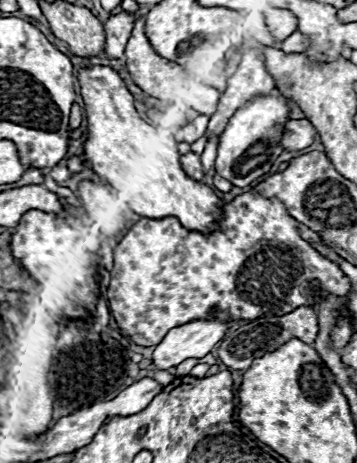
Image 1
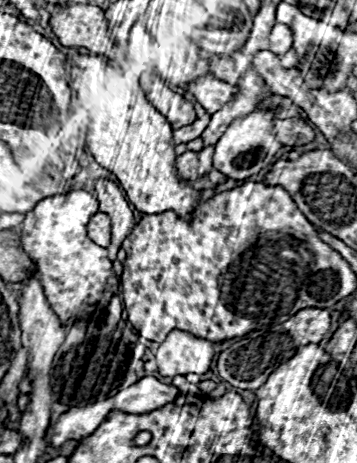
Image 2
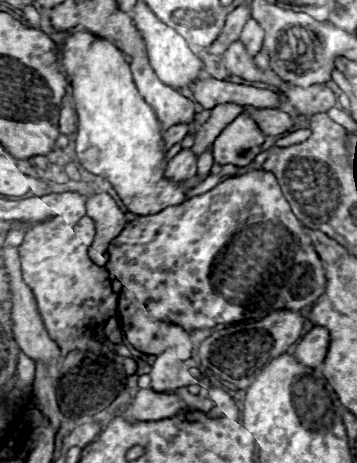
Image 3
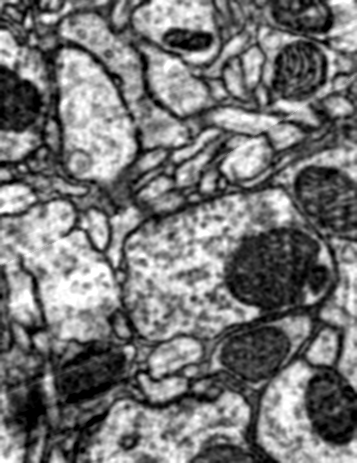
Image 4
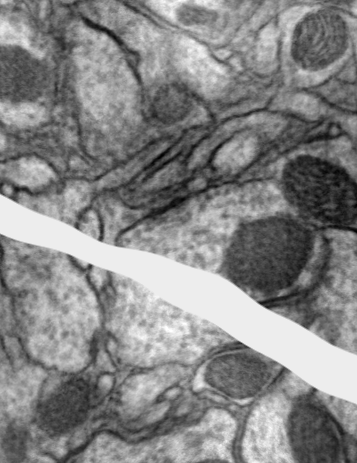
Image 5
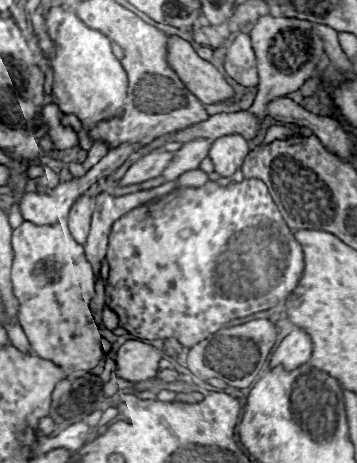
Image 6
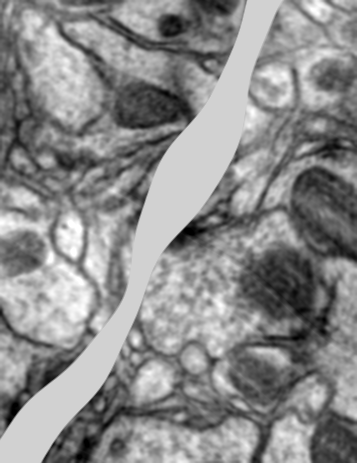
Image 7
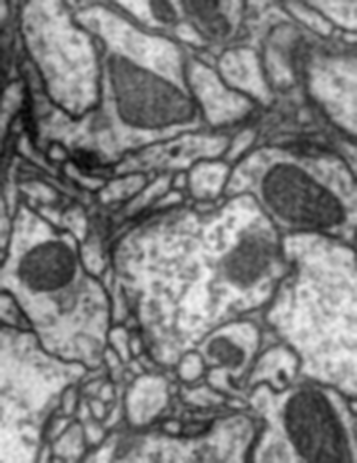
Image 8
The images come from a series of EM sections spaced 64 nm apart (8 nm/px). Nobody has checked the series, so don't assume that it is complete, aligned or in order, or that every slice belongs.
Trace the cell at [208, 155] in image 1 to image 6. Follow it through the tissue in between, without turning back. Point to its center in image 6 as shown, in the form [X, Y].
[196, 178]

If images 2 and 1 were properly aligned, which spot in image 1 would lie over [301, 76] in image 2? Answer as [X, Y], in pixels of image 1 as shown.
[297, 67]

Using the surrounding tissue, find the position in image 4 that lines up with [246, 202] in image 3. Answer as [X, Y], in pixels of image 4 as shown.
[257, 213]

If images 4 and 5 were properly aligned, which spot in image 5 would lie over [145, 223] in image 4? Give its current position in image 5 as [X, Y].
[137, 221]

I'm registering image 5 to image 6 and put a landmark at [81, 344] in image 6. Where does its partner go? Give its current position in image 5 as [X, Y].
[72, 343]

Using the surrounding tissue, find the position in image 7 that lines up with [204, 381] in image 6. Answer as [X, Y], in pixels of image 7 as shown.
[227, 400]

